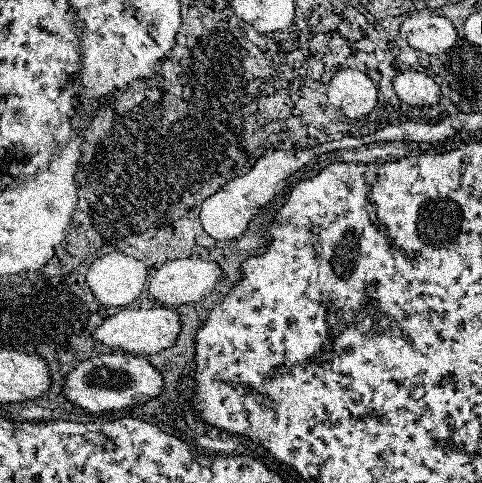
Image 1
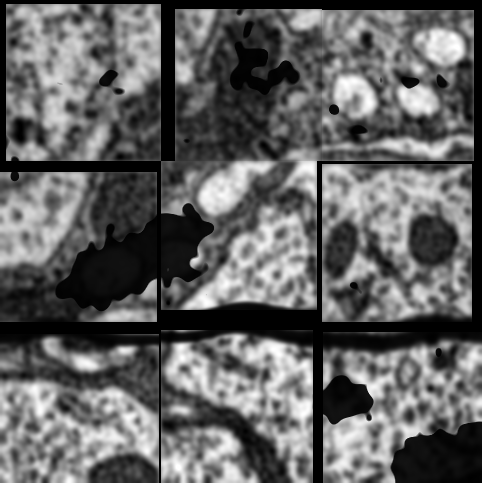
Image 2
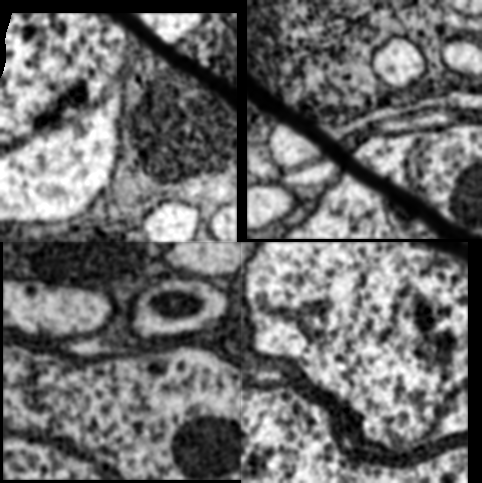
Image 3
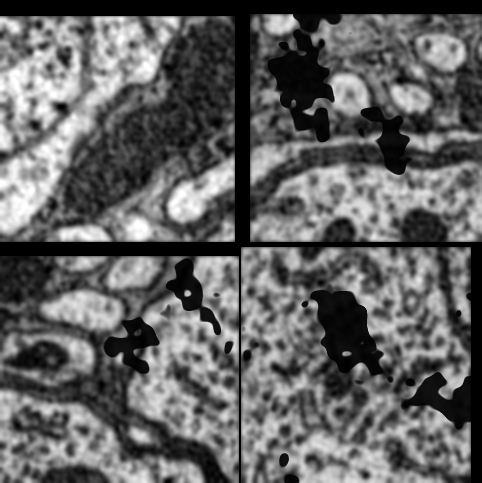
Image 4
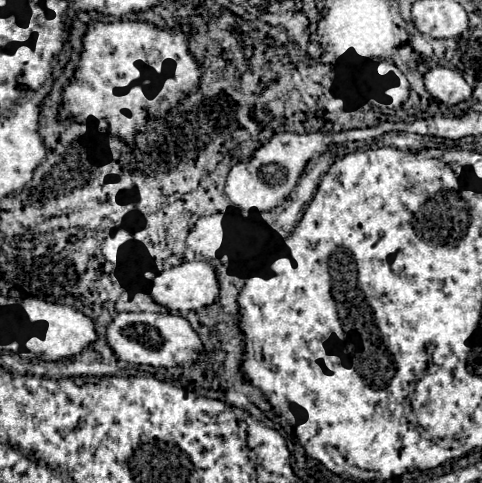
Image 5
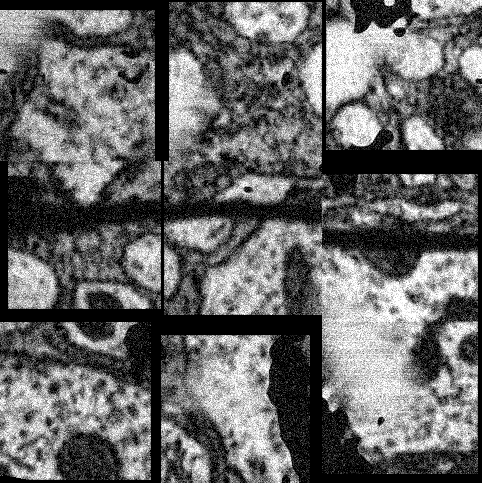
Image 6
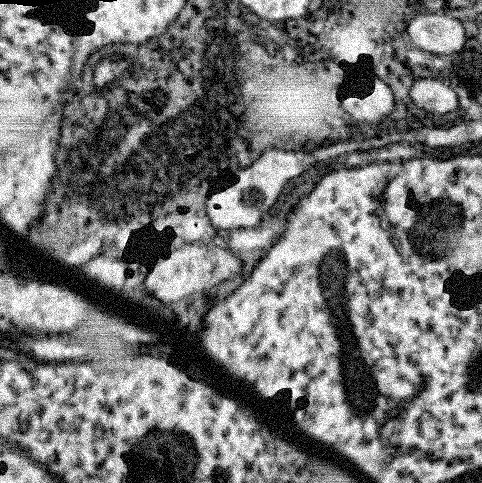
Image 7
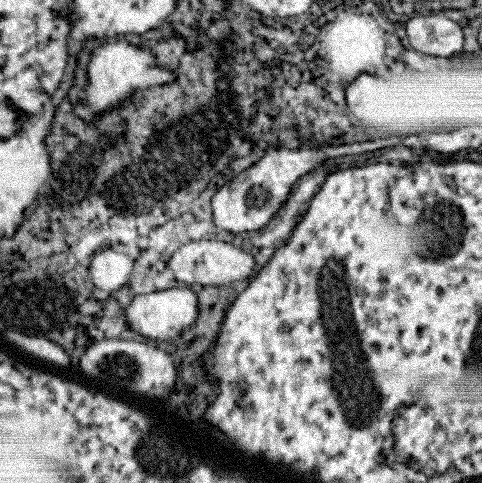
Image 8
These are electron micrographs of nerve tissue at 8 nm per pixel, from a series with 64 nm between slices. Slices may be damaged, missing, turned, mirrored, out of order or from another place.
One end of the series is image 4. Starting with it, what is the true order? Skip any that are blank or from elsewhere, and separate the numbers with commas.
4, 2, 1, 3, 7, 8, 5, 6

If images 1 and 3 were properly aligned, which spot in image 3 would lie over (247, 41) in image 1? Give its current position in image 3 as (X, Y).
(288, 7)

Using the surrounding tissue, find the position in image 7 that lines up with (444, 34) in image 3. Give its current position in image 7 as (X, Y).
(409, 69)

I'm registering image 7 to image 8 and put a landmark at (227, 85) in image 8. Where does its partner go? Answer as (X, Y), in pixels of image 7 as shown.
(224, 88)

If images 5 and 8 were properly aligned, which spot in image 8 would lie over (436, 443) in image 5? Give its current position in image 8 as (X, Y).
(423, 474)

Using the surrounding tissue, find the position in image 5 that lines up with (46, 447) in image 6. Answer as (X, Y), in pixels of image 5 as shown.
(122, 454)

